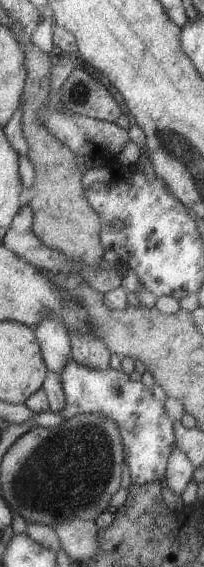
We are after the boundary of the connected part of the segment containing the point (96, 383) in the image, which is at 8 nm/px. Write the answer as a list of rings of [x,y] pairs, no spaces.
[[[71,358],[67,360],[59,377],[65,396],[65,405],[56,414],[64,420],[84,413],[97,413],[106,419],[110,419],[119,430],[125,466],[129,468],[132,484],[163,483],[168,457],[176,446],[175,436],[173,433],[173,421],[170,421],[170,418],[164,412],[163,403],[154,398],[151,389],[142,385],[141,381],[130,380],[128,375],[120,369],[113,370],[108,367],[102,370],[92,370],[76,364]]]

